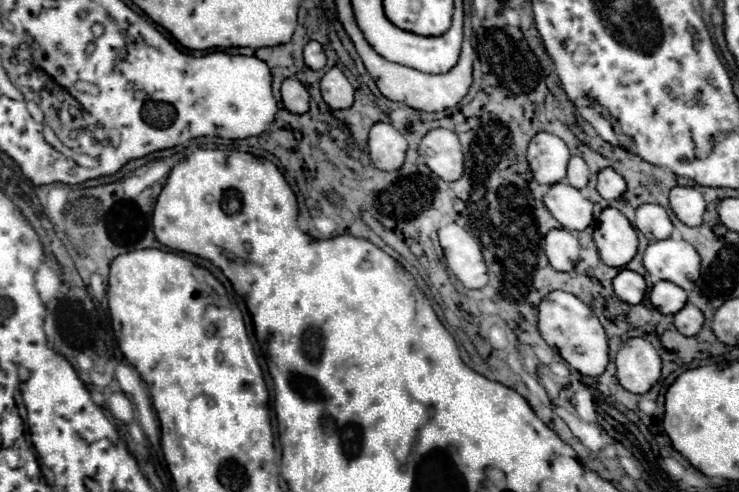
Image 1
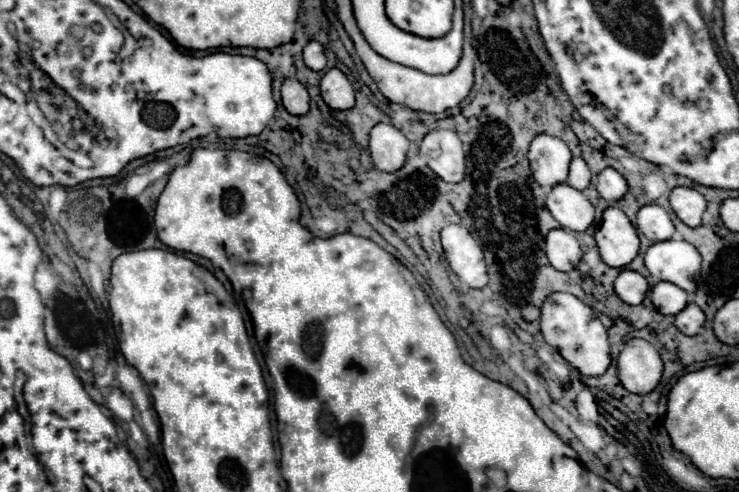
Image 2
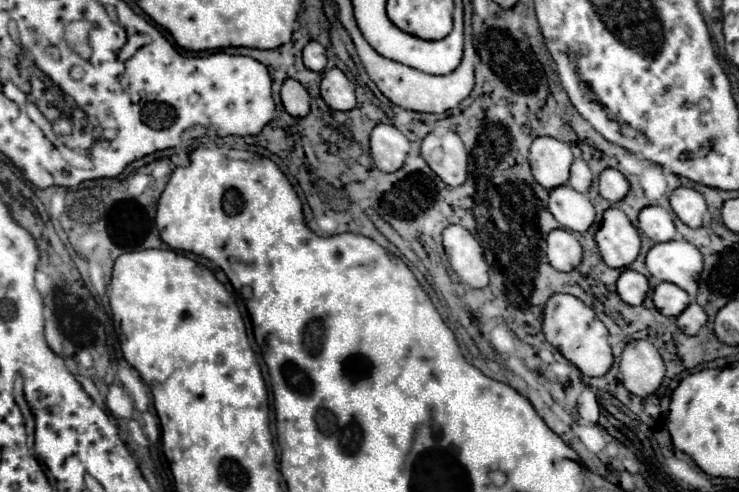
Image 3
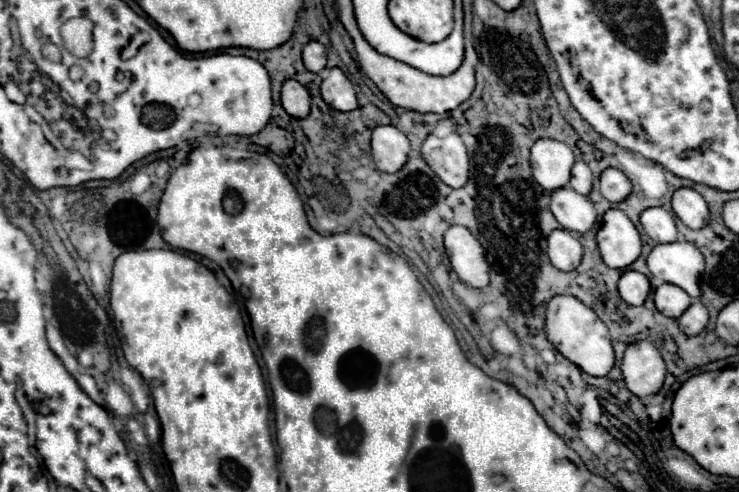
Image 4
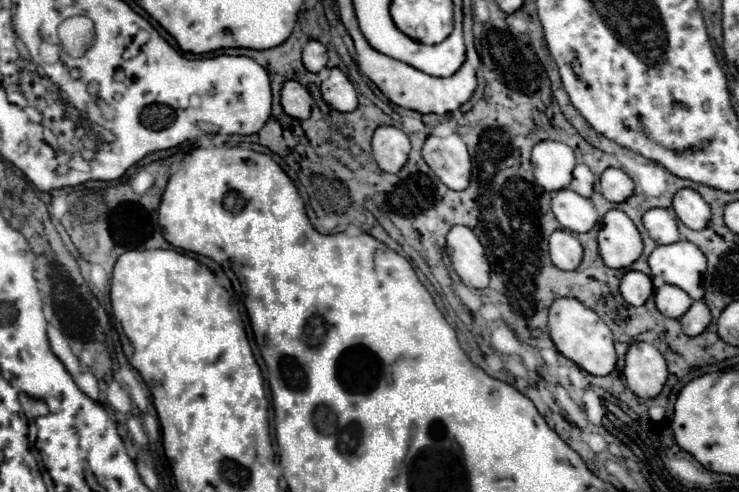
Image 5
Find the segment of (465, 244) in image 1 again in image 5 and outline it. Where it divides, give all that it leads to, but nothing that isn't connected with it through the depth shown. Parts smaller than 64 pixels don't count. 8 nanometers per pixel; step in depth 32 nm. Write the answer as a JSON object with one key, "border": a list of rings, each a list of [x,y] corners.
{"border":[[[454,226],[446,240],[446,252],[462,282],[470,288],[486,288],[490,282],[490,264],[478,236],[468,226]]]}

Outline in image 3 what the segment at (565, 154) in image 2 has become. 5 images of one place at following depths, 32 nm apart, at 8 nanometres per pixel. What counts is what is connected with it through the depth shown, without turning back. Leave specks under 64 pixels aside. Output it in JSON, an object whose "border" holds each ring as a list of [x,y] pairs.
{"border":[[[540,136],[530,148],[530,168],[532,176],[546,190],[564,186],[568,182],[568,172],[574,156],[566,142],[550,136]]]}

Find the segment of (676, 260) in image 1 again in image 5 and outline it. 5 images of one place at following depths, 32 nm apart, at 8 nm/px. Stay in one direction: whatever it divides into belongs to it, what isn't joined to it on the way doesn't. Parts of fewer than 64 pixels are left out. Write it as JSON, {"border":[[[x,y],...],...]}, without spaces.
{"border":[[[678,240],[668,246],[656,246],[648,264],[654,288],[671,284],[682,288],[692,300],[704,298],[702,274],[706,272],[706,256],[696,244]]]}

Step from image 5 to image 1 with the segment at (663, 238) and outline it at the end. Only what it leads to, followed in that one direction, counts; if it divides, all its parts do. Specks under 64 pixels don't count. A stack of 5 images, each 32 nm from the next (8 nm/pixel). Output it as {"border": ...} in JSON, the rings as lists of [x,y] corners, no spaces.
{"border":[[[642,204],[636,210],[636,228],[648,240],[666,240],[674,230],[666,210],[658,204]]]}

